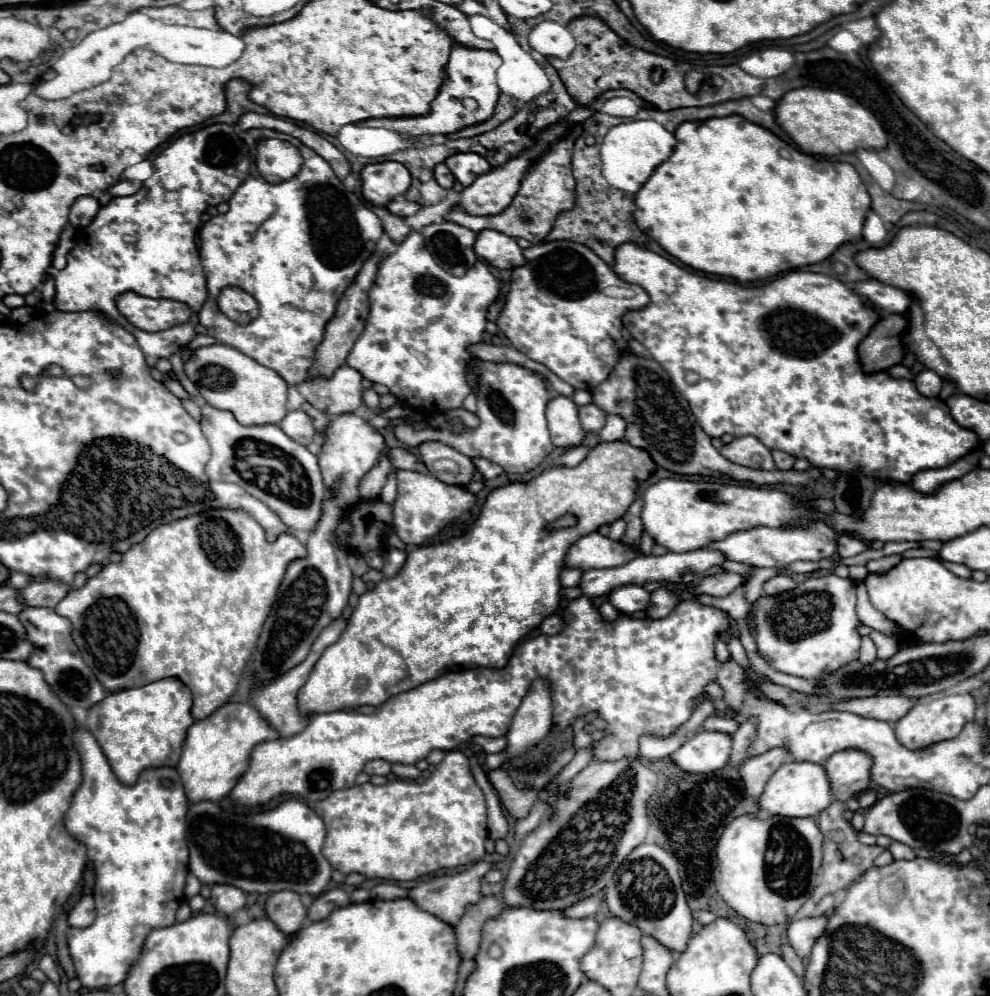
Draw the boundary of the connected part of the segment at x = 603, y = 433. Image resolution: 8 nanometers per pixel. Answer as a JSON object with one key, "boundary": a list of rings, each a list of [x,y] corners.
{"boundary":[[[614,414],[606,416],[606,426],[598,432],[600,442],[614,442],[614,440],[622,440],[624,438],[624,430],[626,430],[626,422]]]}

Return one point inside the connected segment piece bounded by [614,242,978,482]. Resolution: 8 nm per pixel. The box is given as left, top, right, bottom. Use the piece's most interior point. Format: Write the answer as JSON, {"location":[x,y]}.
{"location":[777,361]}

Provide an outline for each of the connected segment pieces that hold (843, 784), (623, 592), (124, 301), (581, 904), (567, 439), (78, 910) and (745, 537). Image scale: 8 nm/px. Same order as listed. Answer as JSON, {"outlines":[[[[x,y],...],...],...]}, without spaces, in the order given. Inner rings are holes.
{"outlines":[[[[856,748],[840,750],[826,760],[824,768],[830,778],[832,794],[836,796],[836,800],[844,802],[868,790],[872,756]]],[[[628,584],[628,586],[614,588],[608,594],[608,602],[612,606],[616,606],[616,610],[622,614],[634,614],[640,610],[646,610],[646,606],[650,602],[650,594],[642,586]]],[[[126,292],[118,298],[116,304],[120,308],[120,314],[126,316],[126,320],[134,328],[148,332],[160,332],[162,328],[184,324],[190,318],[190,308],[178,300],[156,300],[134,292]]],[[[590,896],[584,900],[578,900],[574,906],[568,906],[566,910],[562,910],[562,914],[566,918],[588,918],[594,916],[600,908],[600,898],[598,896]]],[[[556,396],[546,406],[546,420],[548,430],[552,436],[554,446],[578,446],[582,444],[586,432],[580,426],[578,420],[578,406],[572,398]]],[[[90,894],[82,896],[78,900],[78,904],[68,912],[68,922],[70,922],[70,926],[76,926],[76,928],[90,926],[90,922],[94,922],[94,918],[96,918],[94,898]]],[[[814,522],[810,528],[752,528],[752,530],[740,530],[730,536],[726,536],[722,542],[712,542],[710,548],[722,550],[728,560],[744,562],[750,566],[768,566],[776,570],[788,568],[792,562],[798,560],[822,560],[832,558],[838,544],[836,544],[836,532],[828,528],[822,522]]]]}

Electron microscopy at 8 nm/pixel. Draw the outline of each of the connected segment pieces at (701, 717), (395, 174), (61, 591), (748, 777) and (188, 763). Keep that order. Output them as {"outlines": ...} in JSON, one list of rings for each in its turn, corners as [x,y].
{"outlines":[[[[704,700],[698,710],[692,712],[690,720],[686,724],[682,724],[676,732],[672,732],[670,736],[654,736],[654,734],[642,734],[640,736],[640,756],[644,762],[654,762],[654,760],[662,760],[664,756],[674,754],[686,740],[690,740],[696,732],[700,732],[702,722],[716,714],[716,708],[710,700]]],[[[390,160],[366,164],[360,172],[360,178],[364,198],[378,206],[386,206],[390,200],[404,194],[412,182],[406,166]]],[[[30,582],[26,588],[18,590],[20,594],[20,602],[24,606],[48,606],[54,608],[64,596],[66,590],[72,590],[70,586],[66,586],[64,582]]],[[[786,746],[772,748],[760,756],[752,756],[742,764],[742,782],[746,786],[748,796],[760,796],[764,792],[766,782],[770,776],[782,766],[784,762],[790,760],[790,752]]],[[[228,702],[208,718],[196,720],[188,730],[184,750],[176,766],[182,776],[188,802],[200,802],[202,798],[210,798],[214,802],[222,800],[246,772],[252,748],[274,738],[280,738],[280,734],[250,704]]]]}

